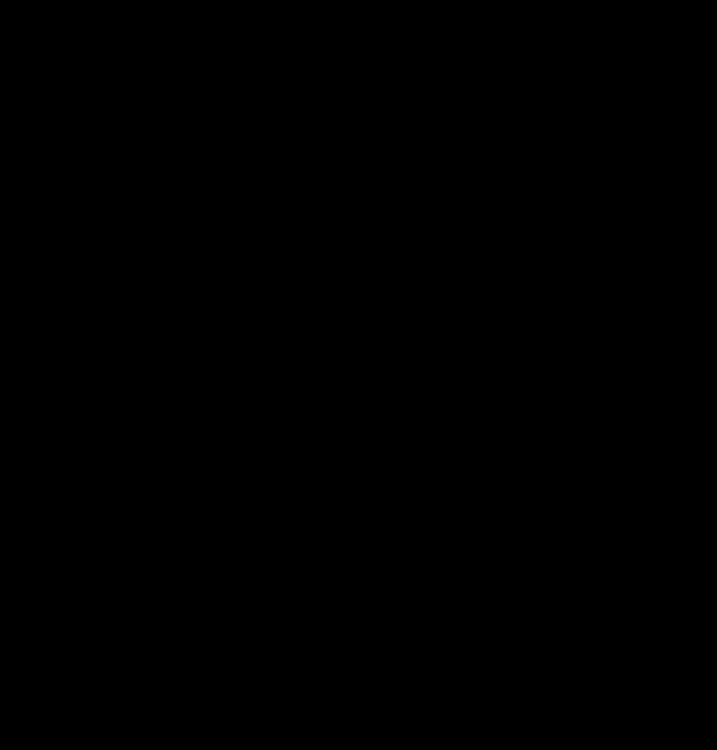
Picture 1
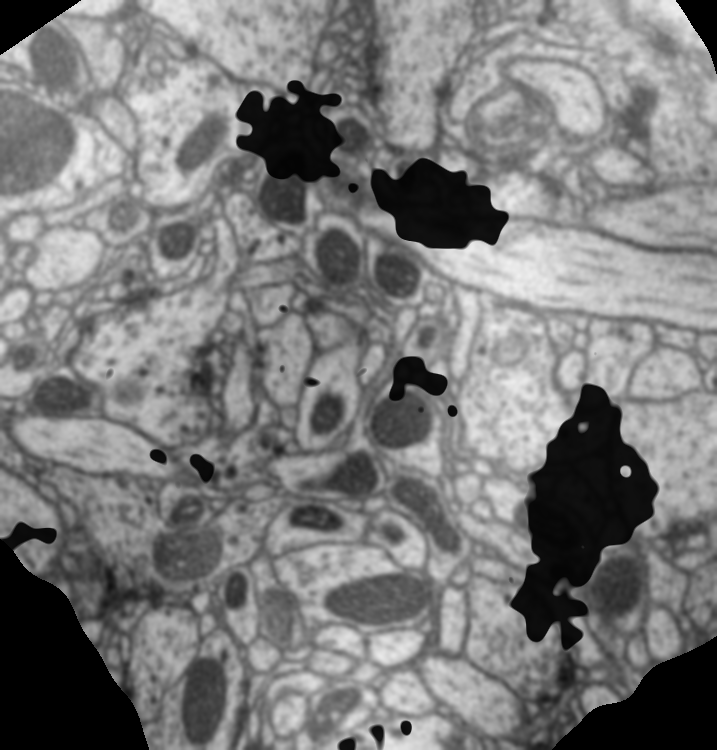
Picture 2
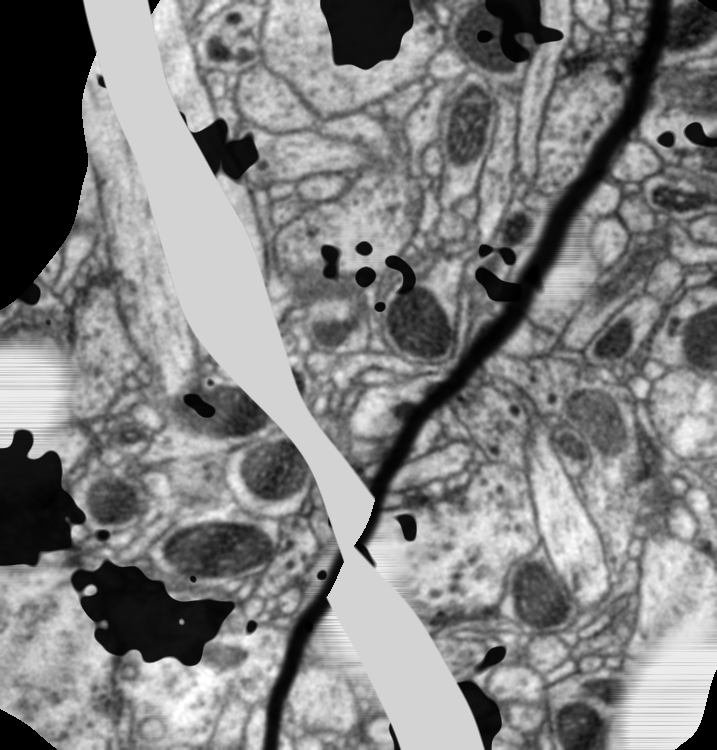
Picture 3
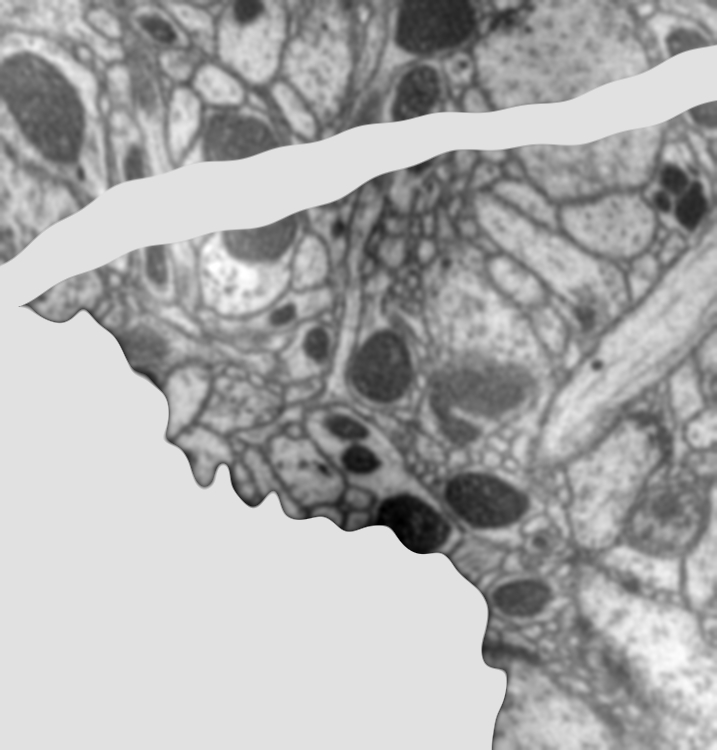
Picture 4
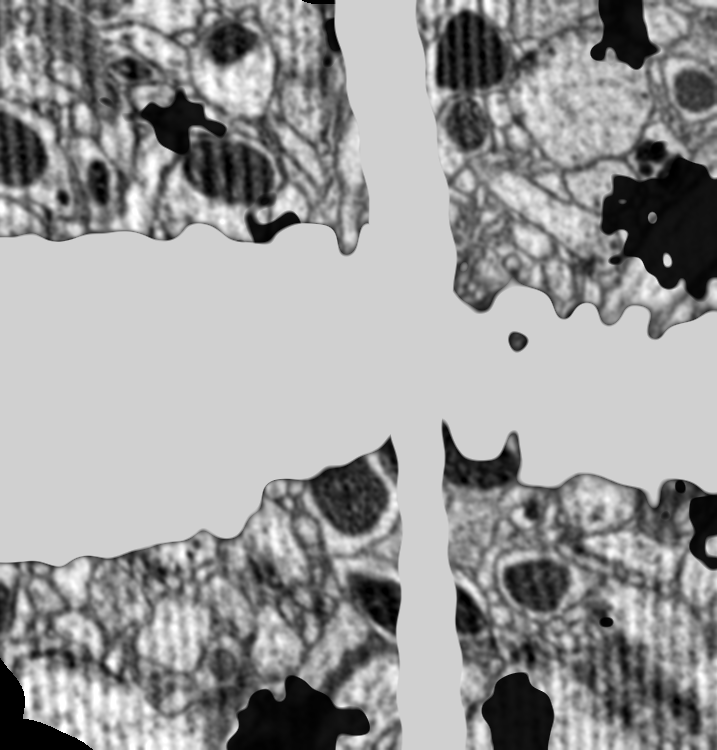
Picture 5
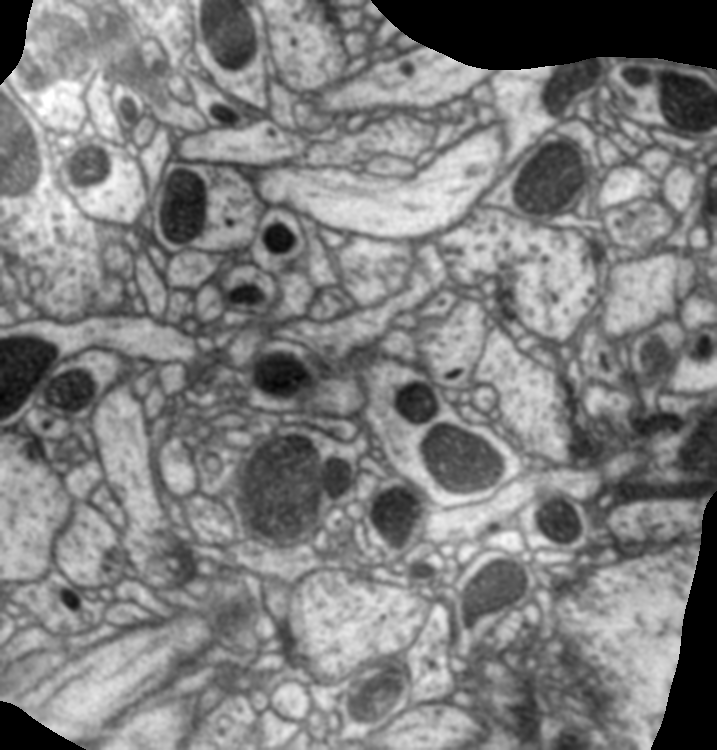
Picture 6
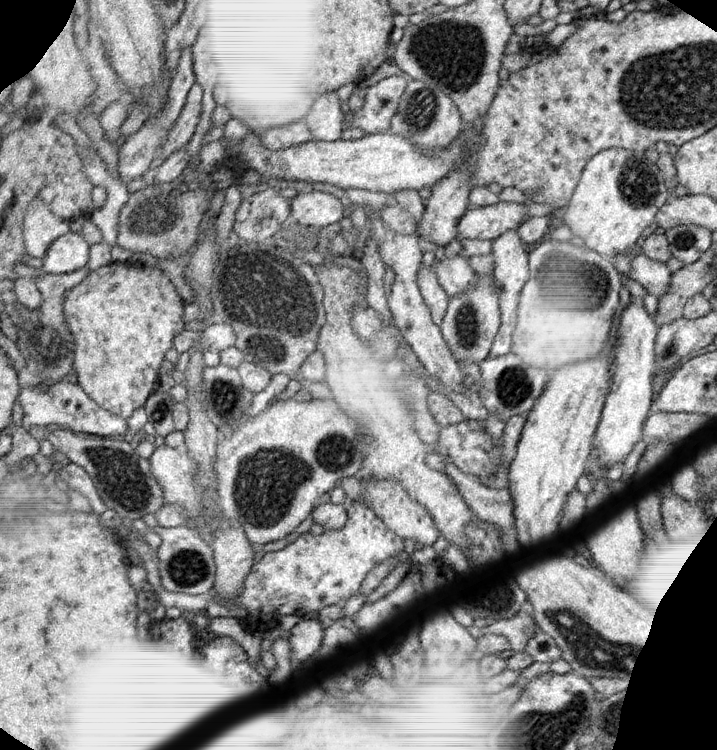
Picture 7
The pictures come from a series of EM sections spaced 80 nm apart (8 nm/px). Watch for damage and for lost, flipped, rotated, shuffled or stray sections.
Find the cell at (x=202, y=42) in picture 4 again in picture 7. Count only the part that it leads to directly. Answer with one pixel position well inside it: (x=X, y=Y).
(x=702, y=210)

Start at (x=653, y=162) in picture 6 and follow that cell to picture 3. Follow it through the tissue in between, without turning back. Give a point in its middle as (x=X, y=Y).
(x=529, y=719)

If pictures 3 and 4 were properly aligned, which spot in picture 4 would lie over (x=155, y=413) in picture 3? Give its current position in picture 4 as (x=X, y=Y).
(x=533, y=520)

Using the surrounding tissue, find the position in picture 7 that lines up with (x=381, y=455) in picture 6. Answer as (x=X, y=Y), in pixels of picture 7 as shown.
(x=289, y=401)

